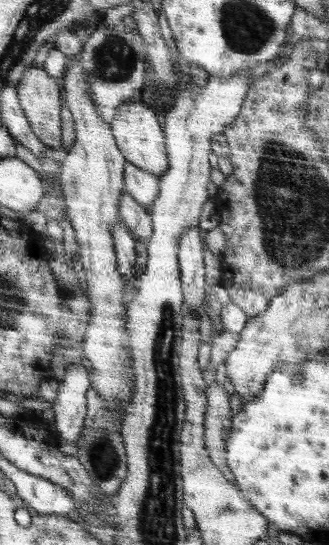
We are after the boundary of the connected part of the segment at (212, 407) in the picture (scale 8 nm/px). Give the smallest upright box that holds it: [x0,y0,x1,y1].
[205,383,234,482]

